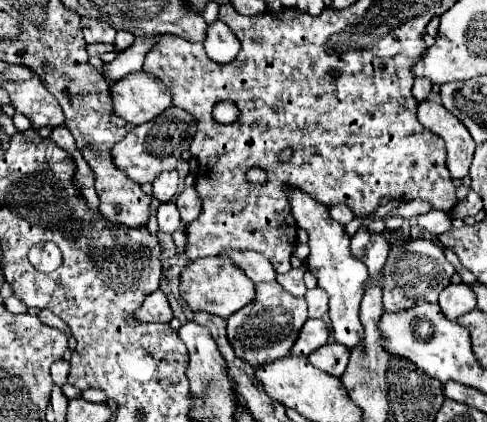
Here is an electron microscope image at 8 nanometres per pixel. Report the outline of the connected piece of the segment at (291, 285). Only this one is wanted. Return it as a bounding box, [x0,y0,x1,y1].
[276,263,306,297]

